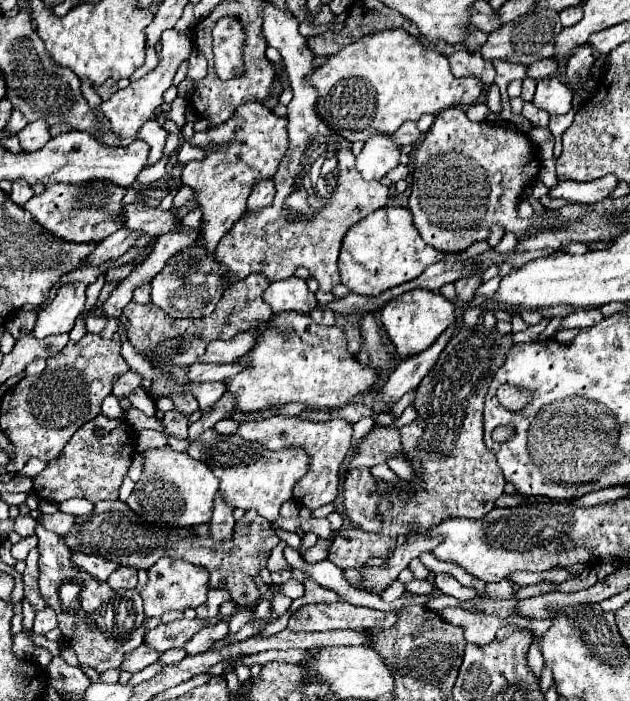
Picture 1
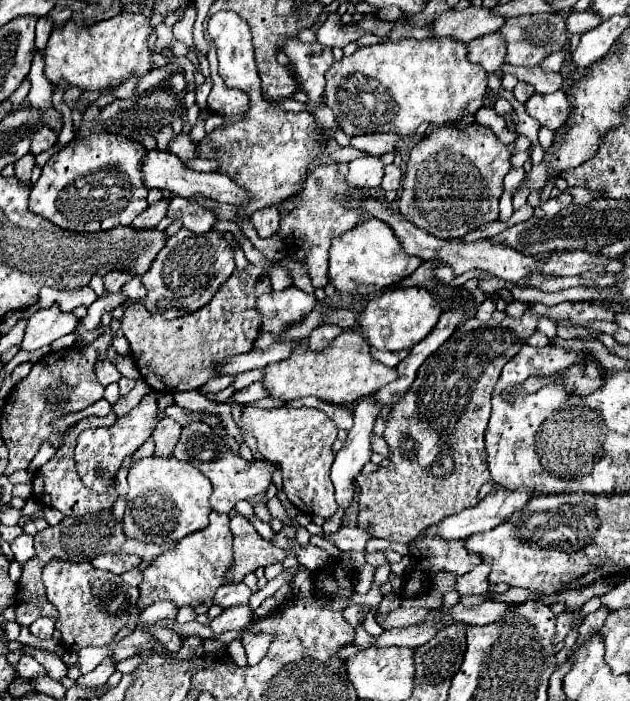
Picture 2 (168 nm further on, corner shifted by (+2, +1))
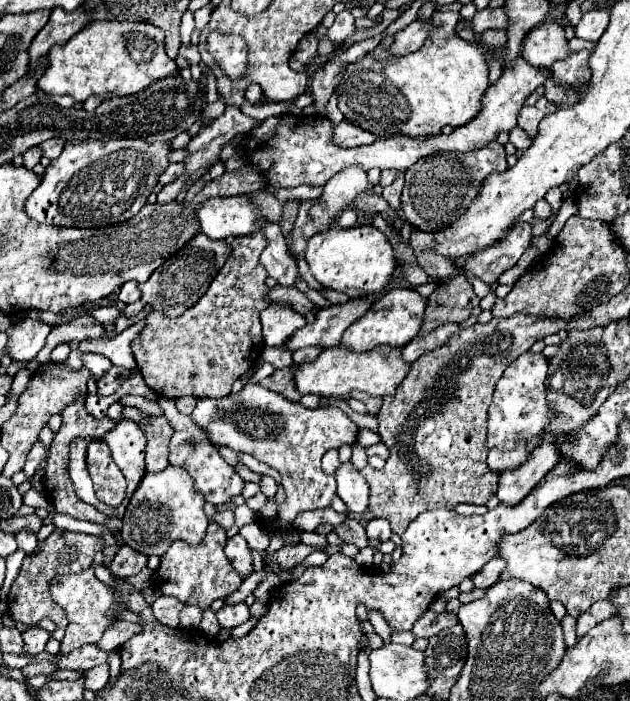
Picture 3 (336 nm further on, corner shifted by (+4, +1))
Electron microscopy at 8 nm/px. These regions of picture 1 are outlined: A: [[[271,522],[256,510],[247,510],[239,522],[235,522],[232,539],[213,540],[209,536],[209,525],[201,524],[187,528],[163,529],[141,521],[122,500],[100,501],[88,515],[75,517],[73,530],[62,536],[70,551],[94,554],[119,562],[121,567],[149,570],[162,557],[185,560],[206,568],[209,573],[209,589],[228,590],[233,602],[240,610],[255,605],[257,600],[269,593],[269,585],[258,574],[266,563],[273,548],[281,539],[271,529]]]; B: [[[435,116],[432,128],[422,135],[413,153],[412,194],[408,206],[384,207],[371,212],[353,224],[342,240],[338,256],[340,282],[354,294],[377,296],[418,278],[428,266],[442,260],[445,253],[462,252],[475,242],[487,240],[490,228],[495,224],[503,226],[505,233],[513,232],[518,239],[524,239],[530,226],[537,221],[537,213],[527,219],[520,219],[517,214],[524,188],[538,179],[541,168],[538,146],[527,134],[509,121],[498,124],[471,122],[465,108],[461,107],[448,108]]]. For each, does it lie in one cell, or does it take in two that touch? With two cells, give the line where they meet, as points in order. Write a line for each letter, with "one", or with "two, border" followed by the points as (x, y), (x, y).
A: one
B: two, border (406, 207), (411, 215), (413, 226), (420, 237), (429, 245), (445, 252)

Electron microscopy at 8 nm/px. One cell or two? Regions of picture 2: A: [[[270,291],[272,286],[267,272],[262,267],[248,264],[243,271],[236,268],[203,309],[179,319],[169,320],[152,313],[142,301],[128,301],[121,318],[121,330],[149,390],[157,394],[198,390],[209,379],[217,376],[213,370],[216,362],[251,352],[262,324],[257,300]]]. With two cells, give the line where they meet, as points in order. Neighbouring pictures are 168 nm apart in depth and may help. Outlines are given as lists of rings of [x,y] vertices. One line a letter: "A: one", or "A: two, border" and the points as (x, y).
A: one

